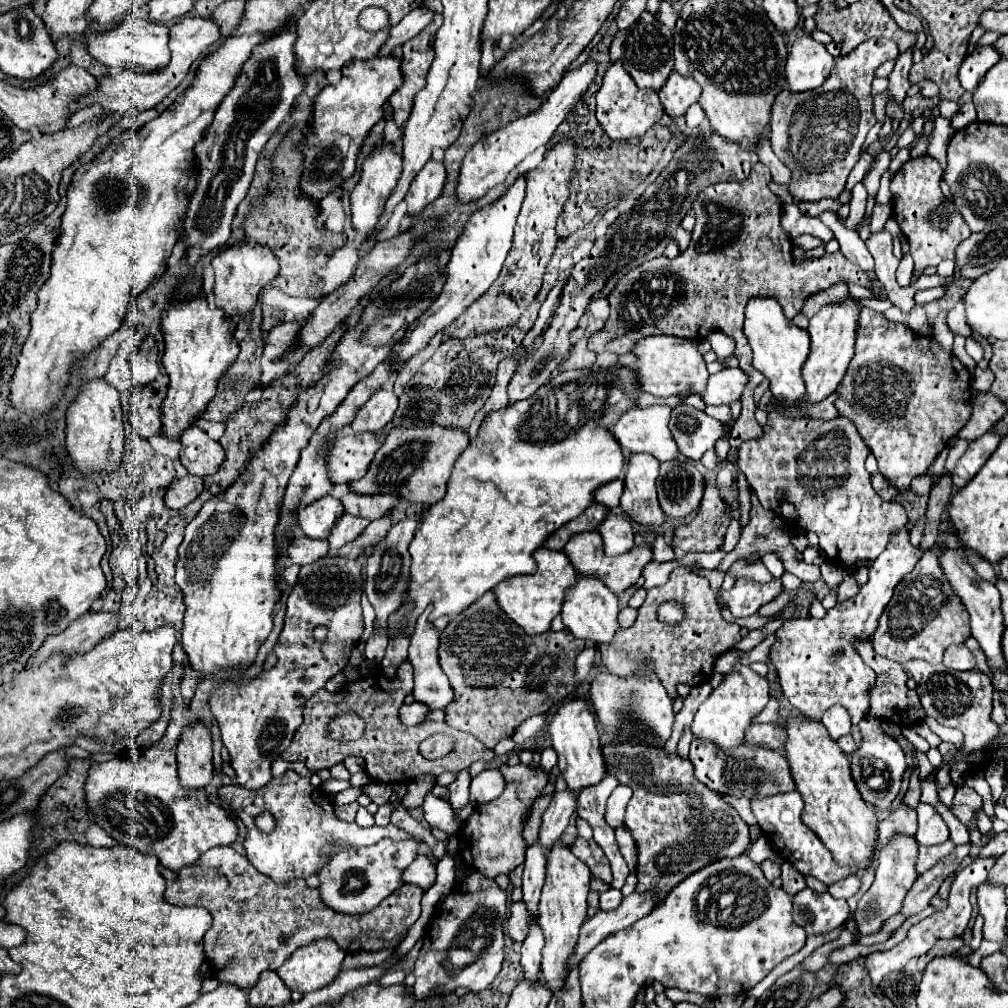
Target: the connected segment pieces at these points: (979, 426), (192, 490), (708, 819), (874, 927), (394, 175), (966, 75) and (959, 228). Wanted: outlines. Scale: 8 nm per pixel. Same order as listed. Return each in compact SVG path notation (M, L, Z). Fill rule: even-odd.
M976 392L976 406L972 410L968 424L964 426L964 430L960 430L958 438L980 438L996 424L1000 414L1004 414L1004 404L1000 400L996 400L990 392Z
M186 476L186 478L176 478L166 490L164 502L172 510L186 508L190 502L194 502L204 490L204 482L198 476Z
M636 740L606 744L602 746L602 752L606 758L608 774L614 774L620 784L626 784L634 790L626 808L624 824L638 844L638 892L660 890L660 898L664 898L688 874L704 868L710 862L716 862L726 856L740 856L748 850L748 824L738 816L738 812L730 804L724 802L718 792L706 788L702 782L696 780L690 762L678 756L666 756L662 748L652 748Z
M892 834L892 838L880 848L876 878L874 878L870 890L860 898L858 910L856 910L856 916L854 916L854 920L858 922L860 934L878 932L880 926L882 926L882 922L886 918L894 916L900 910L904 896L912 888L914 880L918 878L916 860L918 860L918 842L910 834Z
M382 144L378 146L366 160L362 166L362 178L356 184L356 188L350 194L350 206L352 206L352 226L358 234L362 234L364 238L370 238L380 222L380 216L384 214L384 204L390 198L390 194L394 192L398 180L402 174L402 158L398 154L392 152L390 144Z
M992 46L986 48L974 48L962 62L958 78L960 84L966 92L974 90L978 86L978 82L982 80L982 76L988 72L988 68L992 68L996 62L1000 60L1000 54L996 54L996 50L992 50Z
M924 154L920 158L910 158L890 182L892 190L892 218L898 222L902 234L908 238L910 256L914 258L914 270L924 270L928 266L938 266L942 260L952 260L956 246L970 236L970 228L962 214L956 210L952 200L948 200L940 190L942 166L936 158Z

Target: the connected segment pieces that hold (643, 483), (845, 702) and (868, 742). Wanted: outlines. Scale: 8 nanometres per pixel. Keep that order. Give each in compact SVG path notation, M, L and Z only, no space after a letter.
M632 454L626 466L626 488L620 498L620 508L640 526L658 532L666 524L656 498L656 478L660 462L650 454Z
M904 526L890 536L888 548L872 564L870 578L866 586L860 588L856 598L836 604L820 620L800 616L782 620L782 626L776 630L776 642L770 648L770 662L776 666L782 692L794 708L802 710L802 714L812 720L820 720L822 712L834 704L840 704L850 712L854 726L868 714L868 690L872 688L876 674L862 662L852 642L856 638L870 638L874 634L876 622L890 602L894 586L918 564L926 552L940 556L942 548L938 544L928 550L912 546L910 530Z
M866 716L862 722L860 722L860 732L862 732L862 744L860 744L860 750L854 754L854 758L850 760L850 766L852 766L852 778L860 790L860 794L864 796L866 802L886 810L892 800L896 798L898 790L900 790L900 780L902 780L902 774L906 770L906 756L904 756L904 750L896 744L896 740L892 740L888 734L884 734L880 730L880 722Z

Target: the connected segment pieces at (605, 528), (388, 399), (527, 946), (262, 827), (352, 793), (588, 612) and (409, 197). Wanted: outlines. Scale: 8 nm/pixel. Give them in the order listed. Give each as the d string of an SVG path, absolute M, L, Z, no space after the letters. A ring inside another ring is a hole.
M610 512L598 532L604 538L604 550L606 550L608 556L628 554L634 548L632 524L622 514L612 514Z
M390 390L376 392L356 414L356 420L352 422L354 432L380 432L394 416L398 408L398 398Z
M532 922L528 938L522 942L522 970L524 970L526 980L530 982L538 982L542 948L544 948L544 936L540 934L538 924Z
M262 812L262 814L258 814L258 816L254 818L254 826L256 826L260 832L264 832L264 834L270 834L270 832L276 828L276 820L272 818L272 814L268 814L268 812Z
M348 788L348 790L332 796L332 800L336 806L340 806L340 804L350 804L350 802L358 800L358 796L362 796L362 794L364 794L364 788Z
M580 576L578 584L572 586L566 594L566 602L562 606L562 620L566 624L566 628L576 636L576 638L584 638L584 640L592 640L592 642L606 642L610 644L616 636L616 632L620 630L618 624L618 598L616 594L612 594L602 582L594 580L594 578L586 578Z
M430 160L420 172L418 176L412 180L410 190L406 194L406 204L408 204L408 216L414 218L418 214L424 212L424 208L428 204L432 204L444 188L446 182L446 170L442 166L442 162L434 162Z

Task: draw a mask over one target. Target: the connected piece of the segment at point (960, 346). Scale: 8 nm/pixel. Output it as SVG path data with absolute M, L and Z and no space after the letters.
M961 336L954 338L953 344L953 354L956 356L960 362L970 371L973 372L976 368L976 362L968 355L965 350L966 339Z

